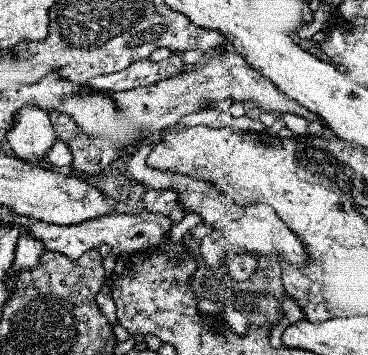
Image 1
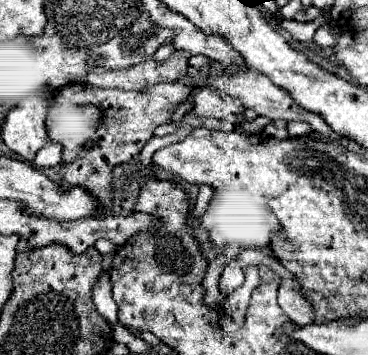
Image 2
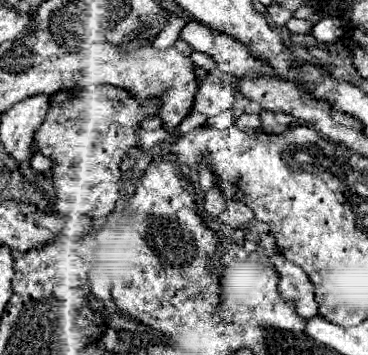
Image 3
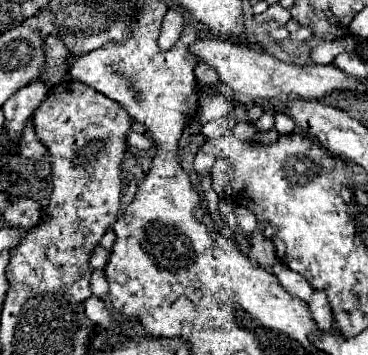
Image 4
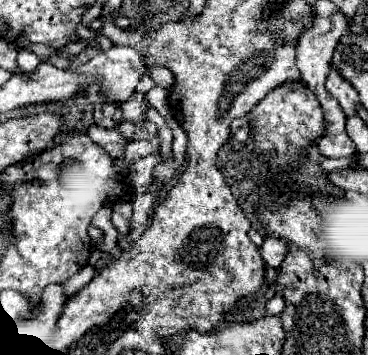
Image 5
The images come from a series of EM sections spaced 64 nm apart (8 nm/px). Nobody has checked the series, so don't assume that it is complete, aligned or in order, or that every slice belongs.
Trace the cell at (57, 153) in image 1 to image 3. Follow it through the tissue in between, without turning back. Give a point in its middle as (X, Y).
(41, 164)

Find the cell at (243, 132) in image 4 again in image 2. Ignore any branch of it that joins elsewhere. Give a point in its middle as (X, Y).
(255, 126)

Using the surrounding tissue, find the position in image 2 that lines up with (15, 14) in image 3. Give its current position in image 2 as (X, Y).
(15, 7)

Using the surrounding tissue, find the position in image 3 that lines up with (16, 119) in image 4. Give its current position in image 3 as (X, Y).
(16, 126)

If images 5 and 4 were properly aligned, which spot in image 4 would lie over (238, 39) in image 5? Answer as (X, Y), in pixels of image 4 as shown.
(129, 39)

